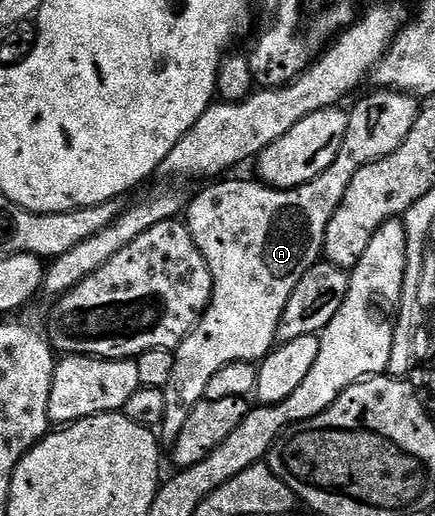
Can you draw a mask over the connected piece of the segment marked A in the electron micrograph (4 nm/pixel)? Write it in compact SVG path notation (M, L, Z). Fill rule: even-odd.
M374 89L371 92L354 108L349 108L348 133L344 133L344 145L340 145L336 161L332 161L332 165L328 165L328 169L324 169L324 173L320 173L320 177L311 183L287 191L276 191L261 181L249 183L246 179L223 178L203 186L206 188L195 199L193 196L189 200L184 211L184 222L192 233L192 241L196 241L196 249L200 249L208 265L208 273L212 273L214 288L205 313L199 317L197 325L187 333L181 345L173 350L172 377L168 377L168 385L164 389L164 417L160 424L163 440L174 440L180 429L184 429L188 412L205 399L212 373L236 361L257 364L274 350L276 329L280 325L284 305L288 305L288 297L292 297L292 289L296 289L300 277L304 277L304 273L308 273L308 269L312 269L323 258L324 233L328 233L328 221L332 221L332 213L336 213L340 201L344 201L348 181L352 181L352 177L356 177L356 173L372 160L396 153L396 149L404 145L404 137L412 133L412 125L416 125L418 116L419 100L412 95L403 95L400 91Z

